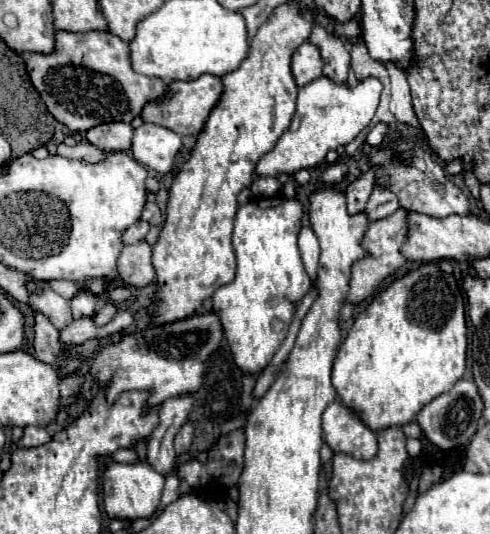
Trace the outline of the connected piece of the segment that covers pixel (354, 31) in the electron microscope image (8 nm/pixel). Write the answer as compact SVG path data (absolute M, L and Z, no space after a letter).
M351 19L347 23L335 23L335 29L337 29L339 35L345 35L345 37L349 37L353 41L357 41L359 35L361 35L361 27L359 27L359 23L355 19Z

